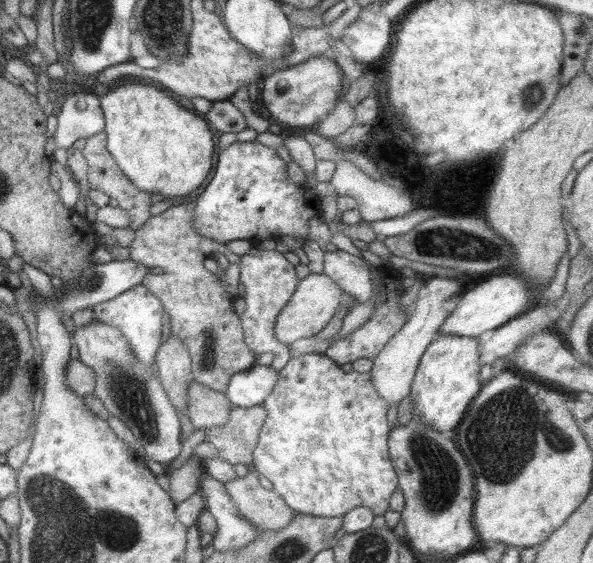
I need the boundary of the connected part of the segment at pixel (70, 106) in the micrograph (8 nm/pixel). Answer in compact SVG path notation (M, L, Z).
M94 93L70 95L57 115L54 138L57 148L71 149L78 139L105 131L105 115Z

